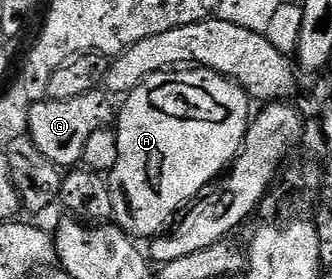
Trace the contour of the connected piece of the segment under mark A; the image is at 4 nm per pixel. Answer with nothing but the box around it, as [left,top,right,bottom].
[108,66,251,238]

